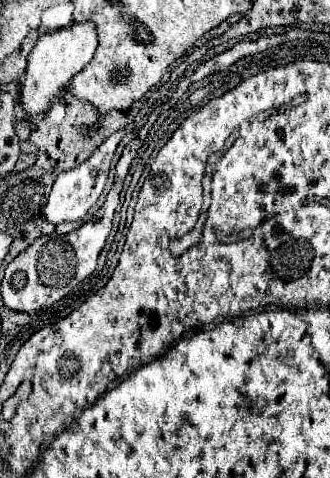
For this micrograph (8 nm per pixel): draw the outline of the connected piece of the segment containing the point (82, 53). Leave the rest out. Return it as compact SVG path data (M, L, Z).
M91 22L73 24L69 28L61 28L51 34L41 36L29 54L27 70L21 82L21 108L25 110L25 114L37 116L45 112L51 100L65 92L67 82L79 70L83 70L87 62L91 62L95 50L97 50L97 28L91 26Z

